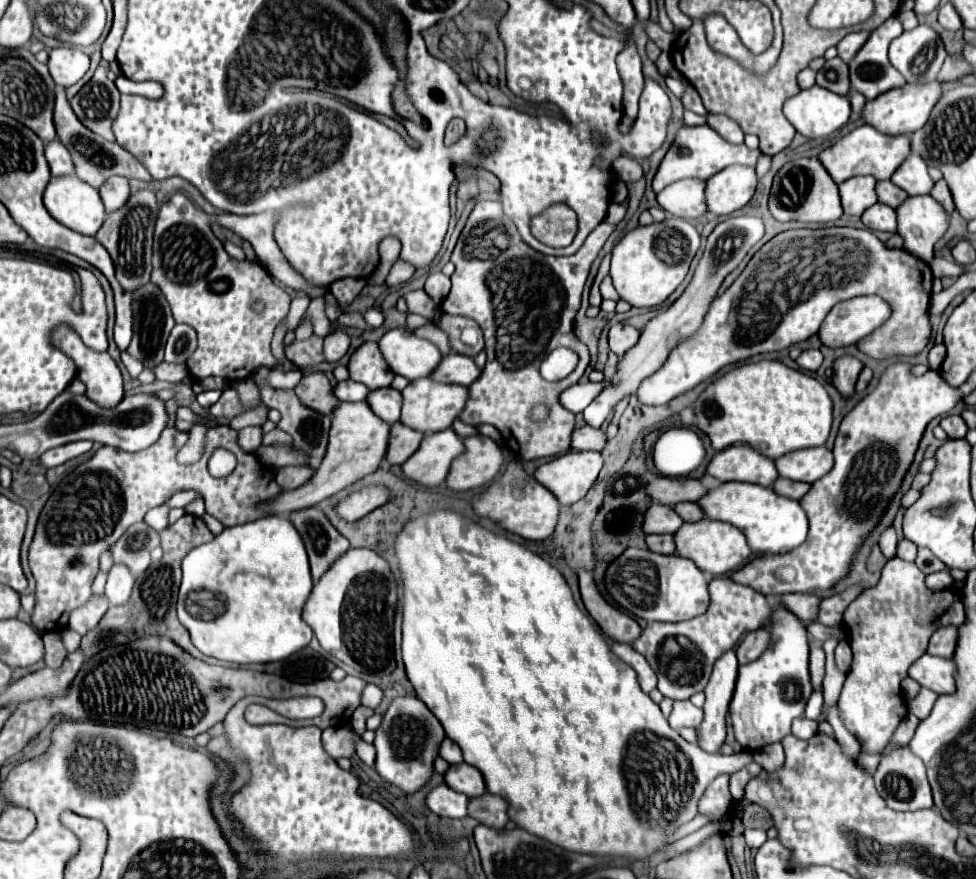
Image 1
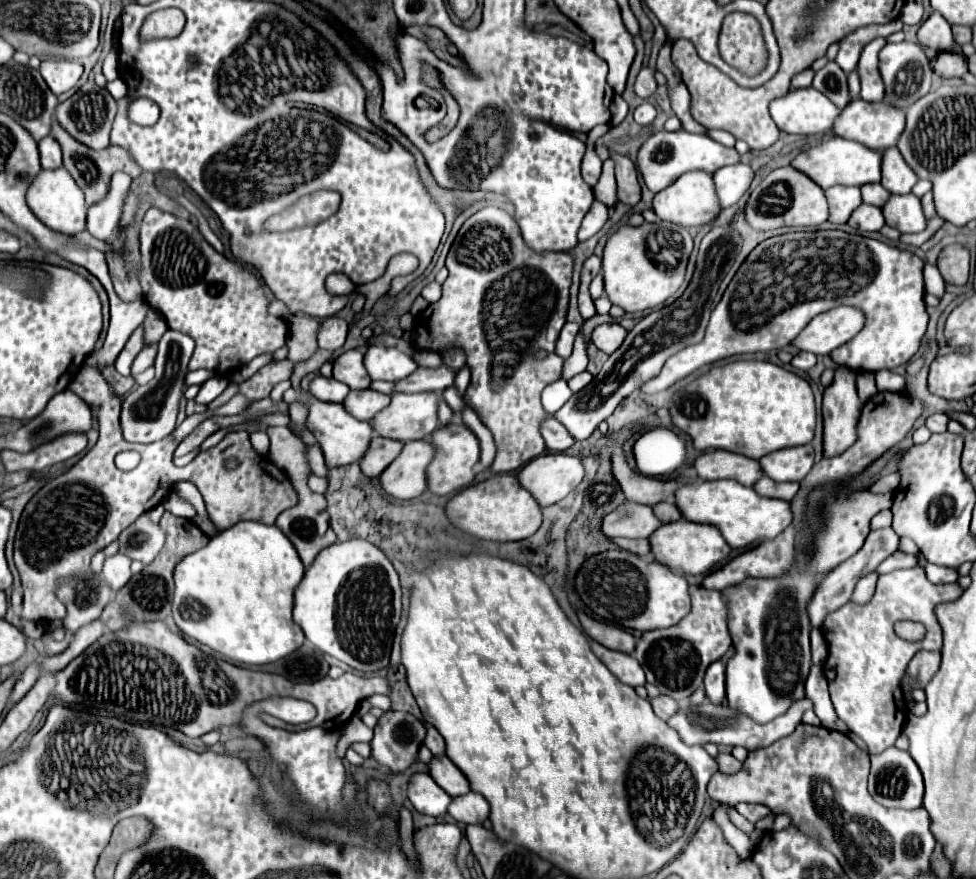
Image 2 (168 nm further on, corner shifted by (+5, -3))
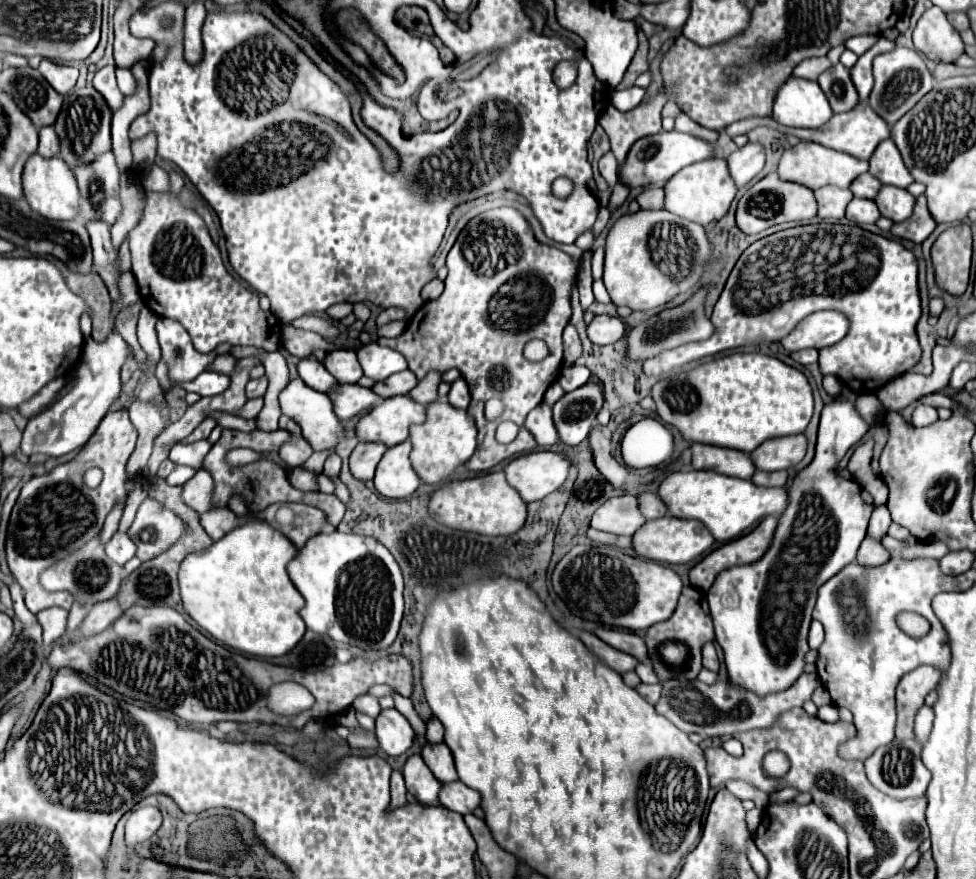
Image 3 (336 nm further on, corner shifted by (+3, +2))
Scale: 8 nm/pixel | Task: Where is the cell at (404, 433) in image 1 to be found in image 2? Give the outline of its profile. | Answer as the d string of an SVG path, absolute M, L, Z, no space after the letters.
M372 437L366 455L362 455L362 459L360 459L362 473L370 479L380 477L380 473L398 457L400 451L402 451L400 441L392 441L392 439L384 439L384 437Z

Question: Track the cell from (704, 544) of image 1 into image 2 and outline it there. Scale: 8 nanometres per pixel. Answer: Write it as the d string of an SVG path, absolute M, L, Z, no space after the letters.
M686 519L660 525L648 537L648 541L650 541L650 551L658 563L684 575L708 575L708 571L714 571L716 567L726 563L732 551L724 541L724 537L720 535L720 531L716 531L716 527L692 523Z

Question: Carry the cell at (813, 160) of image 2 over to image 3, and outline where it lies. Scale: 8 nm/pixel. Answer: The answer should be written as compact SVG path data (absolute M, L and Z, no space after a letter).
M798 142L794 148L790 148L782 154L782 160L780 160L780 166L778 166L780 178L790 180L790 182L800 182L800 184L804 184L812 190L818 190L818 188L828 186L828 184L848 188L856 180L856 176L860 176L868 170L870 170L870 164L866 160L854 158L846 152L826 148L826 146L816 144L816 142Z

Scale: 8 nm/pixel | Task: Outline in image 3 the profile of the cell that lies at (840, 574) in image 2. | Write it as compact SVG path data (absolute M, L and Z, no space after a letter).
M876 506L876 508L874 508L874 512L872 512L872 518L870 518L868 536L880 542L880 540L888 534L890 524L892 524L892 518L890 518L888 508L886 508L886 506Z

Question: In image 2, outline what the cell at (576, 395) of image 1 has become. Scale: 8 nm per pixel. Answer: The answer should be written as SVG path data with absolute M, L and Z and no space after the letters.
M558 379L558 381L550 383L550 385L542 391L542 405L544 405L546 413L558 411L558 409L566 403L566 399L568 399L570 395L572 395L572 391L570 391L570 387L566 385L564 379Z

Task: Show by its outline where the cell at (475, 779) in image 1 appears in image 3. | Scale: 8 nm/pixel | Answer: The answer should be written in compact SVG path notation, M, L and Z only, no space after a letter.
M426 744L422 750L422 758L424 758L426 766L432 770L432 774L442 784L458 780L454 760L452 760L452 752L446 744Z

